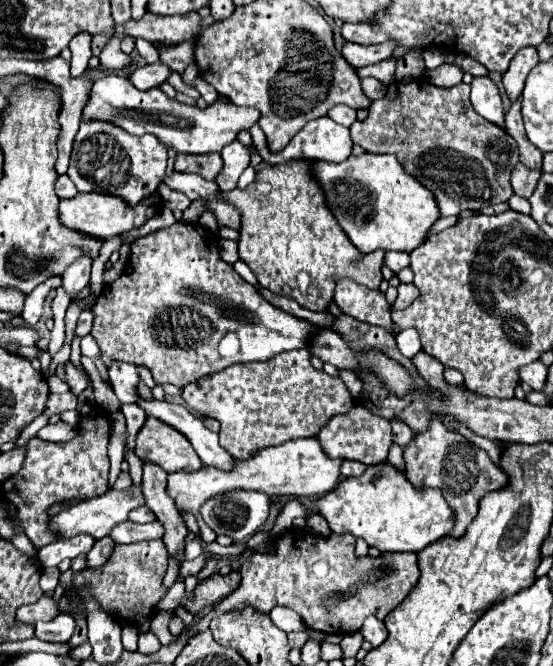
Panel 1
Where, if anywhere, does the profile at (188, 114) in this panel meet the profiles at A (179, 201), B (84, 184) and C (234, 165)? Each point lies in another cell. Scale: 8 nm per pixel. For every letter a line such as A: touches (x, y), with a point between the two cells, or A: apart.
A: apart
B: touches (128, 131)
C: touches (228, 144)

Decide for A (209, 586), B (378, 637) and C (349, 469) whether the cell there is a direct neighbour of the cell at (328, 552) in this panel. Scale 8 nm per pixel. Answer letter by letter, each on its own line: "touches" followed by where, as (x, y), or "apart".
A: touches (237, 587)
B: touches (369, 615)
C: apart

